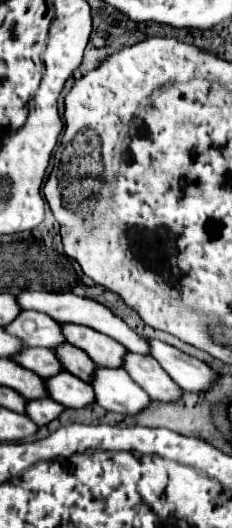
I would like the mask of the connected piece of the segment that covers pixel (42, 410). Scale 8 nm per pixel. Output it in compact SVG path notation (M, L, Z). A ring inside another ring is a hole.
M46 398L46 400L30 400L26 406L26 414L30 416L30 420L36 426L46 426L52 420L56 420L56 416L60 416L60 412L64 410L62 404L56 404L56 400Z

